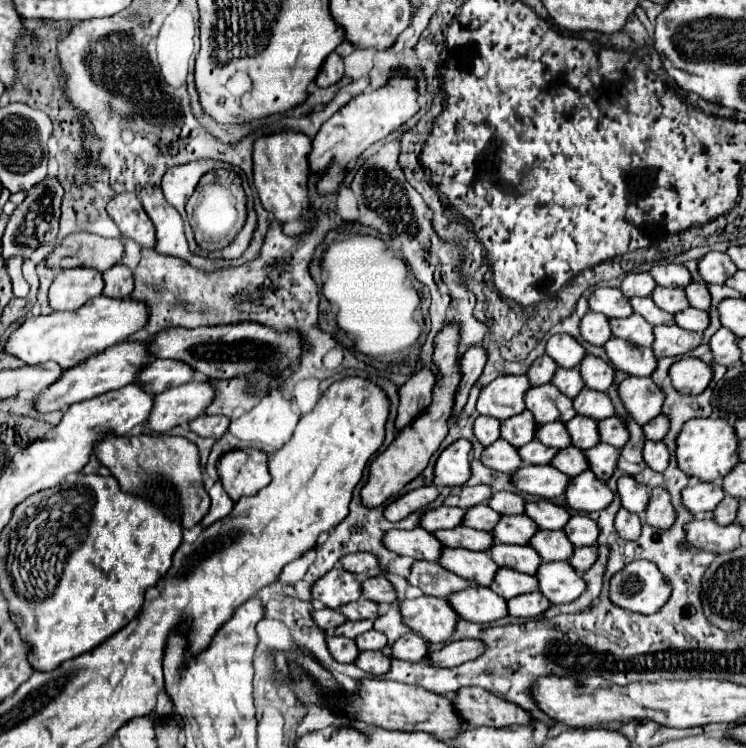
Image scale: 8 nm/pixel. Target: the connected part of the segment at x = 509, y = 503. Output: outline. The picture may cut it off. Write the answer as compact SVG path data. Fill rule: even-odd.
M498 491L490 501L488 505L502 513L502 515L518 515L518 513L524 513L524 497L520 493L510 493L510 491Z

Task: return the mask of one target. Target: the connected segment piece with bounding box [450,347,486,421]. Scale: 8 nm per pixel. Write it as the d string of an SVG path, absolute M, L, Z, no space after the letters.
M470 347L464 357L462 357L462 363L460 363L460 373L462 373L462 379L458 383L458 389L456 389L456 397L454 397L454 407L452 407L452 419L458 417L458 413L462 413L466 401L468 401L468 393L474 385L474 381L480 377L482 369L486 365L486 353L482 347Z

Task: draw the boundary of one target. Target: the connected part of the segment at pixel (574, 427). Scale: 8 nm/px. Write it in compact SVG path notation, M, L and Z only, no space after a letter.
M576 415L572 421L566 423L566 427L572 437L572 445L580 449L590 449L592 445L600 443L600 437L596 437L596 421L592 421L590 417Z

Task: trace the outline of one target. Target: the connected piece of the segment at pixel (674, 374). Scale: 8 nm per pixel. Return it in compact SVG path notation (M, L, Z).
M684 357L670 367L672 385L684 395L700 395L710 385L712 377L712 363L706 363L696 357Z

